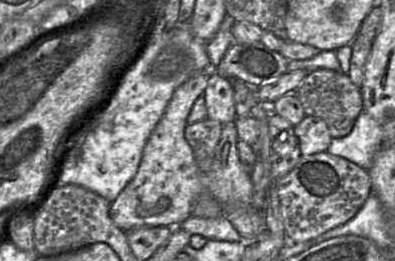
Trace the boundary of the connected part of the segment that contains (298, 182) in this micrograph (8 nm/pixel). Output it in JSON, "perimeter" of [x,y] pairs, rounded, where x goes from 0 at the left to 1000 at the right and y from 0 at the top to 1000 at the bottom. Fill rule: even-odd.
{"perimeter":[[[830,579],[762,594],[747,640],[704,690],[709,816],[737,931],[792,920],[891,839],[942,739],[932,655]]]}

